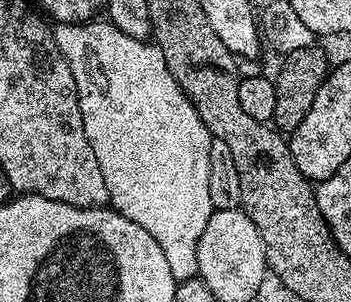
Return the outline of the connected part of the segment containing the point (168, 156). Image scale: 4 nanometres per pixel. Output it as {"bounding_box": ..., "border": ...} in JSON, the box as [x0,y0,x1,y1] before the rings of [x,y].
{"bounding_box":[52,19,214,282],"border":[[[91,19],[79,24],[57,24],[52,29],[52,38],[58,47],[58,51],[66,59],[70,67],[70,75],[74,79],[76,99],[80,114],[82,115],[82,127],[86,131],[86,139],[94,151],[94,159],[98,159],[98,167],[102,167],[102,179],[106,179],[106,191],[111,208],[115,209],[126,219],[138,223],[138,227],[148,231],[154,237],[158,247],[162,249],[162,255],[166,257],[166,264],[170,269],[170,275],[174,275],[176,282],[193,280],[198,274],[198,253],[196,244],[202,235],[202,227],[210,219],[214,212],[210,203],[210,157],[208,151],[210,143],[214,140],[209,133],[206,123],[198,119],[198,113],[190,103],[184,92],[178,87],[174,75],[170,75],[170,67],[166,67],[166,59],[162,59],[162,51],[154,43],[130,39],[128,35],[122,35],[118,27],[114,27],[107,19]]]}

